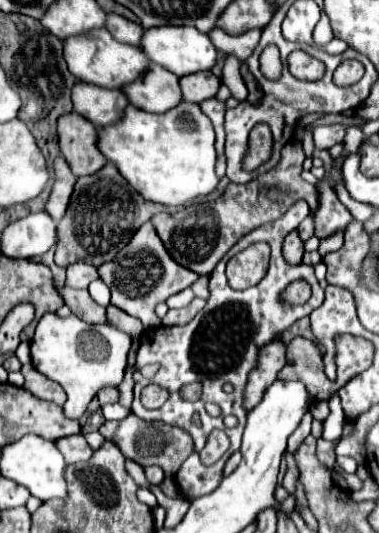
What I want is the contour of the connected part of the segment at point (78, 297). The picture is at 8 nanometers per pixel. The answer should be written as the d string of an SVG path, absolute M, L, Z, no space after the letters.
M54 284L54 288L58 290L58 294L64 298L64 304L72 310L72 314L76 314L78 318L82 318L84 322L94 322L94 324L106 324L106 308L98 306L88 290L74 290L74 288L68 288L68 286L62 286L58 288Z

